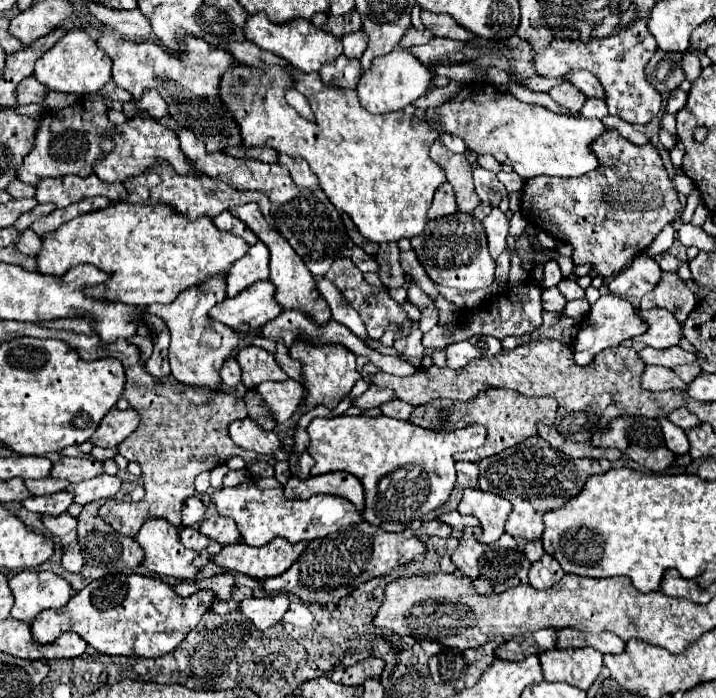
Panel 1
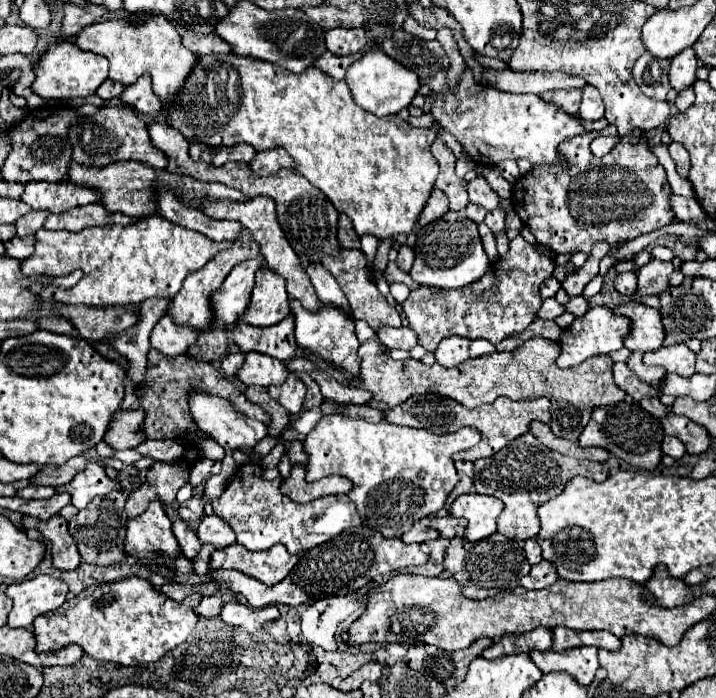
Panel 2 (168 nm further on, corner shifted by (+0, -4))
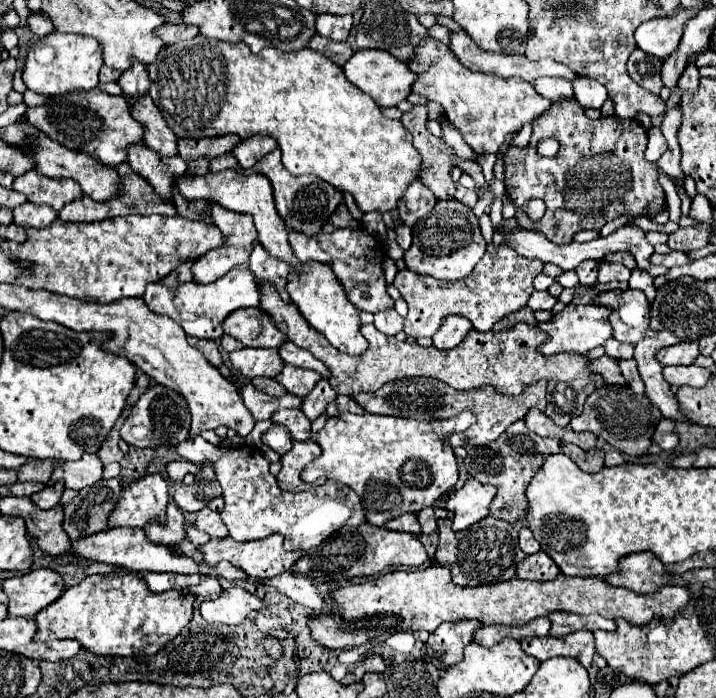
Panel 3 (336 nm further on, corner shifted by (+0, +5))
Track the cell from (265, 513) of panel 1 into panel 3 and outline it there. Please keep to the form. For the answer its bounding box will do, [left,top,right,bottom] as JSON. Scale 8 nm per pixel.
[178,436,366,550]

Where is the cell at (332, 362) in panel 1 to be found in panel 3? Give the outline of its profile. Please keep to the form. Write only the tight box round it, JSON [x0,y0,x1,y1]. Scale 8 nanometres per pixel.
[286,262,368,354]

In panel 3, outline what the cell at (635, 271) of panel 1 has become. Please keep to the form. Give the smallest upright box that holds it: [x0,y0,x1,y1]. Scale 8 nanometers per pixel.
[598,260,630,282]

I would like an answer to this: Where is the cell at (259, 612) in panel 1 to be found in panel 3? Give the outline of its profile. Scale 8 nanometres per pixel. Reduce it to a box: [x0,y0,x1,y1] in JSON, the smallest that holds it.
[200,586,266,624]

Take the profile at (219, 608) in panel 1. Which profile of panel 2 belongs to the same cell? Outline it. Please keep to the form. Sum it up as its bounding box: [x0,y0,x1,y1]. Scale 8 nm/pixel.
[196,595,226,617]

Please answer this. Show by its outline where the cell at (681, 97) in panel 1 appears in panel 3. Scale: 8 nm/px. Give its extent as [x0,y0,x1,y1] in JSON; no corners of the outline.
[678,62,700,92]

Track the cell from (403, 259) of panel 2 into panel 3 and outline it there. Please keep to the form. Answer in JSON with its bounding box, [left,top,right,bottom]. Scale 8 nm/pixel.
[394,214,412,250]

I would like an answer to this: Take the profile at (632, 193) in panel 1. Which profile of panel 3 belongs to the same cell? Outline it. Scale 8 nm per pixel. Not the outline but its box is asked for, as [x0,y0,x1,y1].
[504,100,666,246]

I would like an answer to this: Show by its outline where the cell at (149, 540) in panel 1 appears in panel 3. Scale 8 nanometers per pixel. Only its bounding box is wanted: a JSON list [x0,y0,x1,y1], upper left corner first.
[108,474,166,528]

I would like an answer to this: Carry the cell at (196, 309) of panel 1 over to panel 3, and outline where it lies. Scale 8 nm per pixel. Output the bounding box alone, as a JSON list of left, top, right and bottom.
[192,202,258,284]

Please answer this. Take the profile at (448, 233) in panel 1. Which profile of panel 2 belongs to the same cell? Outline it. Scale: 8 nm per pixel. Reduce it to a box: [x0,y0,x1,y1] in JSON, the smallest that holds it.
[410,211,490,289]

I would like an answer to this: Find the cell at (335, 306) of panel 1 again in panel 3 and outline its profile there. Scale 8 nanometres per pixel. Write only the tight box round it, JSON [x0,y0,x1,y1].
[288,232,330,264]

